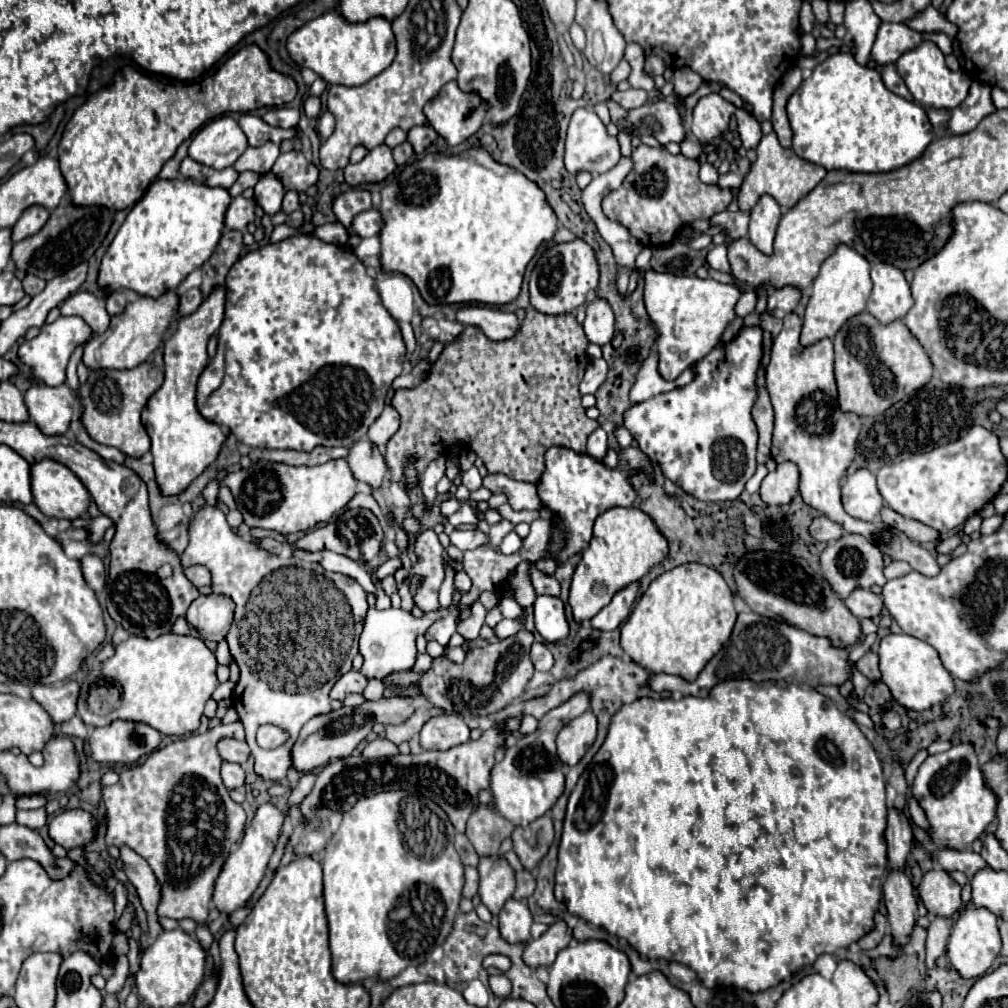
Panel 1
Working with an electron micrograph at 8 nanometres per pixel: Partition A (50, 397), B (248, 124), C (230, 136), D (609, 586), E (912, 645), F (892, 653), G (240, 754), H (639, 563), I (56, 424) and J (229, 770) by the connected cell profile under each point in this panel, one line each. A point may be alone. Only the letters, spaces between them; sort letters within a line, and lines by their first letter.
A I
B
C
D H
E F
G
J

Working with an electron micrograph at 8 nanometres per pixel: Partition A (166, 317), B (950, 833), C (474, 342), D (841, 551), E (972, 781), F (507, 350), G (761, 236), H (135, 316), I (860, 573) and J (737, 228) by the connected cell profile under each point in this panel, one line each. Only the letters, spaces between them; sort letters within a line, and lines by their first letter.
A H
B E
C F
D I
G
J

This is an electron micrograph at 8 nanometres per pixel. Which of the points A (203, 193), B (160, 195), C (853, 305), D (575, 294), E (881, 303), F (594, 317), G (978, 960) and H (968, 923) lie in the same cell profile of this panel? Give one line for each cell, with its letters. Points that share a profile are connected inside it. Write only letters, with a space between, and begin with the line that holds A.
A B
C
D
E
F
G H

